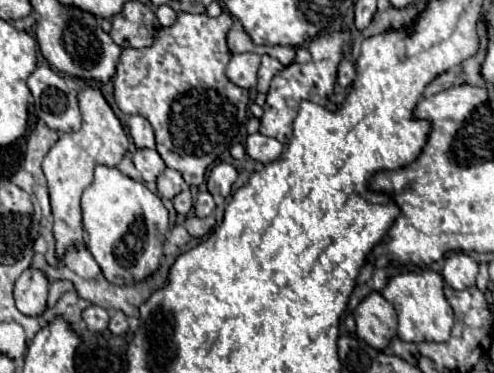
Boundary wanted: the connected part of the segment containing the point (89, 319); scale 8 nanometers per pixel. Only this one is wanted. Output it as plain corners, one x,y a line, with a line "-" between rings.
95,305
87,307
87,309
83,311
83,319
85,319
89,331
107,331
109,313
107,313
107,309
103,309
103,307
95,307

